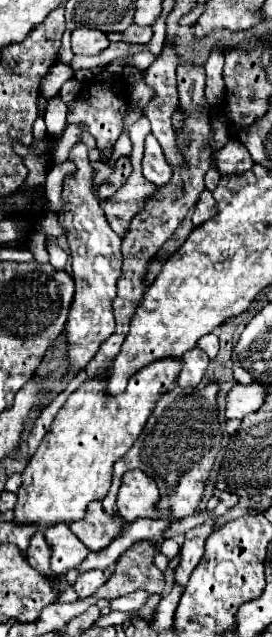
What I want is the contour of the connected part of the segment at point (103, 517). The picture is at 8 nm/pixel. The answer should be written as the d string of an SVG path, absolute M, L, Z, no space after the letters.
M91 502L87 506L85 518L77 522L69 522L69 528L91 552L99 552L119 536L121 520L117 516L109 518L101 502Z

